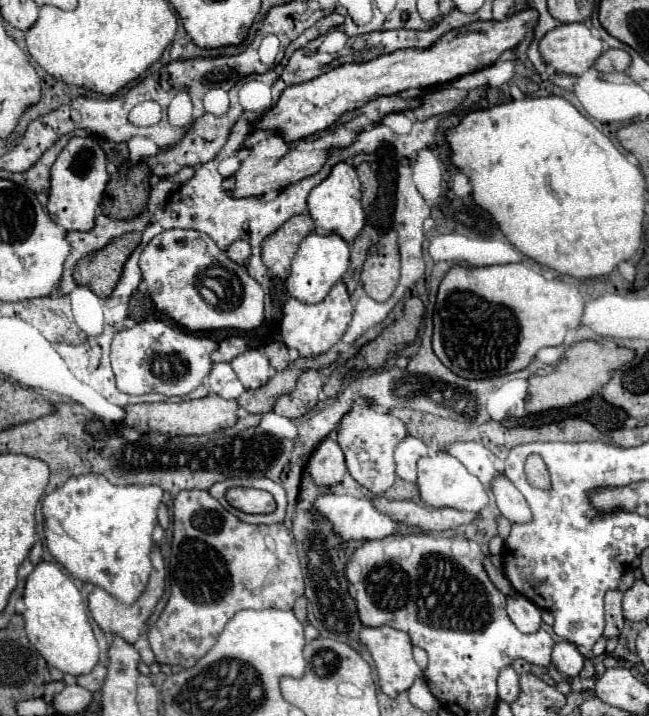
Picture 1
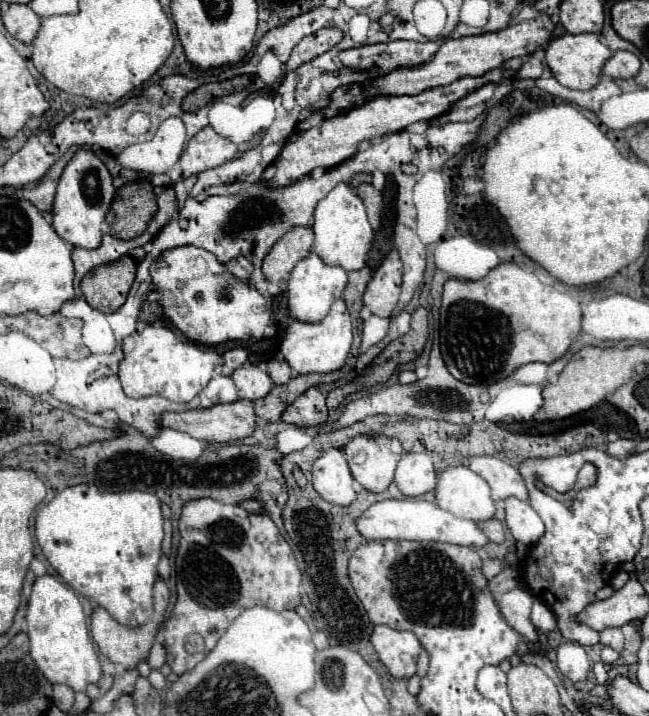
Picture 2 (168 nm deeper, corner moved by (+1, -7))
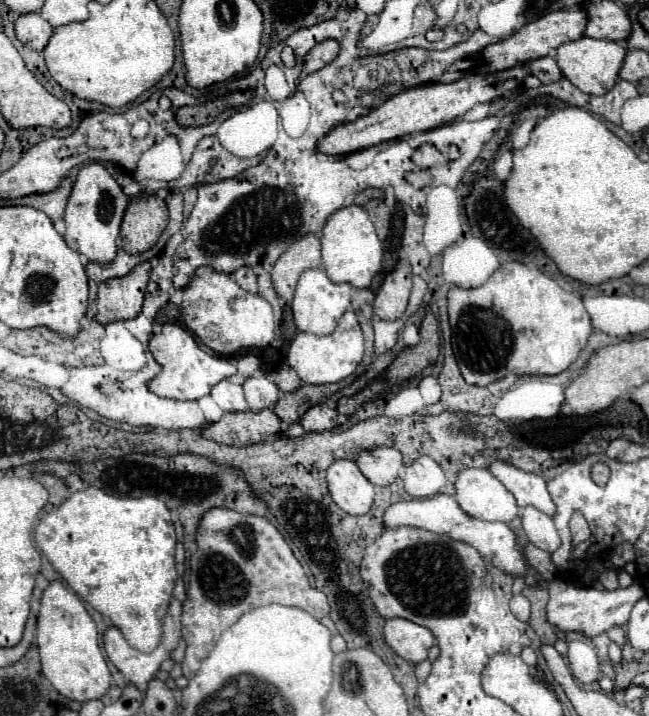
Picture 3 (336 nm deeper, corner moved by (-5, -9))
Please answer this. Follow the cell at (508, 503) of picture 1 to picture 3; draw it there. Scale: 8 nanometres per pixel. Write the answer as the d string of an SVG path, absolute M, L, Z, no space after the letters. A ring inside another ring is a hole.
M526 506L522 508L520 518L522 518L522 528L526 536L534 546L546 552L554 552L560 546L560 536L548 514L536 510L534 506Z

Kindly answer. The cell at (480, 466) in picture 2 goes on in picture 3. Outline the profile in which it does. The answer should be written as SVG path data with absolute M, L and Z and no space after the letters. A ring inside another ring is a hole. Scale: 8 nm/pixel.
M504 460L492 462L488 470L506 486L506 490L516 498L518 506L534 506L548 516L554 514L554 502L550 500L544 478L524 472Z

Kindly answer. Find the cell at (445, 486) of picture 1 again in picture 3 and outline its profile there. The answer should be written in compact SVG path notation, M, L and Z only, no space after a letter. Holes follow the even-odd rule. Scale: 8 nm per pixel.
M466 468L456 478L454 500L458 506L476 520L498 520L510 522L520 514L514 496L504 488L504 484L494 478L488 470Z

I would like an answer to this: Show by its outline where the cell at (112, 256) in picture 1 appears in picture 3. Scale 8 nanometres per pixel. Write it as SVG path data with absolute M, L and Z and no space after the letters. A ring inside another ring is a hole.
M140 262L122 278L106 280L98 286L96 298L96 320L100 324L108 324L114 320L134 318L142 308L144 290L148 284L150 262Z

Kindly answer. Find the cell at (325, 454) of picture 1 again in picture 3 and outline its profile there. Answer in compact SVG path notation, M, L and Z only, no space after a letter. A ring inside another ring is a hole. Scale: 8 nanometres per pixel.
M336 460L326 470L332 500L348 514L362 516L374 504L374 486L364 478L354 460Z

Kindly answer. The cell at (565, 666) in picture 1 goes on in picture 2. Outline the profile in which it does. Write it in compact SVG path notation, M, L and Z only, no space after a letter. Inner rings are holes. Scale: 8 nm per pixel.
M564 642L558 648L558 668L572 682L586 680L588 676L588 654L584 646L576 642Z

